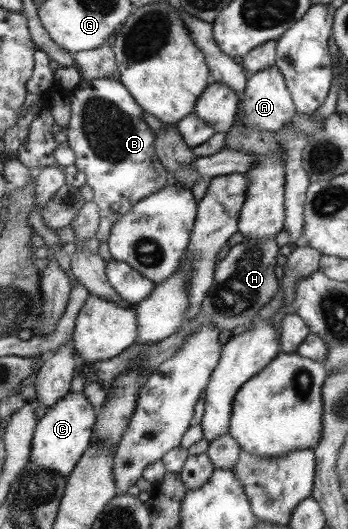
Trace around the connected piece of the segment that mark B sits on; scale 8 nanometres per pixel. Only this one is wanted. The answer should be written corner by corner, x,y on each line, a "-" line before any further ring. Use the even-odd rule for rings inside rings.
104,77
96,78
92,82
81,81
69,93
71,119
65,130
68,137
66,144
74,151
76,168
86,174
87,184
93,190
93,202
98,205
99,227
95,238
99,243
106,243
115,223
122,220
137,202
170,184
171,176
155,150
156,133
144,121
143,107
135,101
127,86
116,78
-
111,204
121,204
121,207
116,213
110,213

